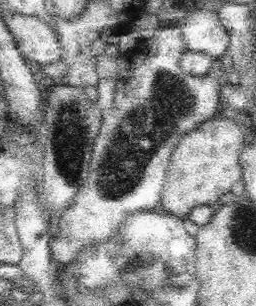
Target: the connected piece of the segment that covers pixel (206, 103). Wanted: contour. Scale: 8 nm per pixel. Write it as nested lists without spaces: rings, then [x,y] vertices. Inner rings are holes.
[[[160,21],[159,31],[151,39],[139,41],[136,47],[117,58],[119,77],[114,101],[109,109],[102,111],[102,123],[93,145],[88,177],[71,203],[61,211],[58,224],[61,235],[50,241],[50,256],[58,265],[70,263],[87,242],[98,242],[109,237],[127,214],[137,210],[152,210],[161,199],[167,167],[177,143],[183,135],[217,116],[217,108],[221,107],[220,94],[229,84],[228,77],[233,68],[227,69],[221,60],[214,60],[206,75],[197,78],[183,72],[179,59],[188,50],[182,37],[182,28],[183,25]]]

